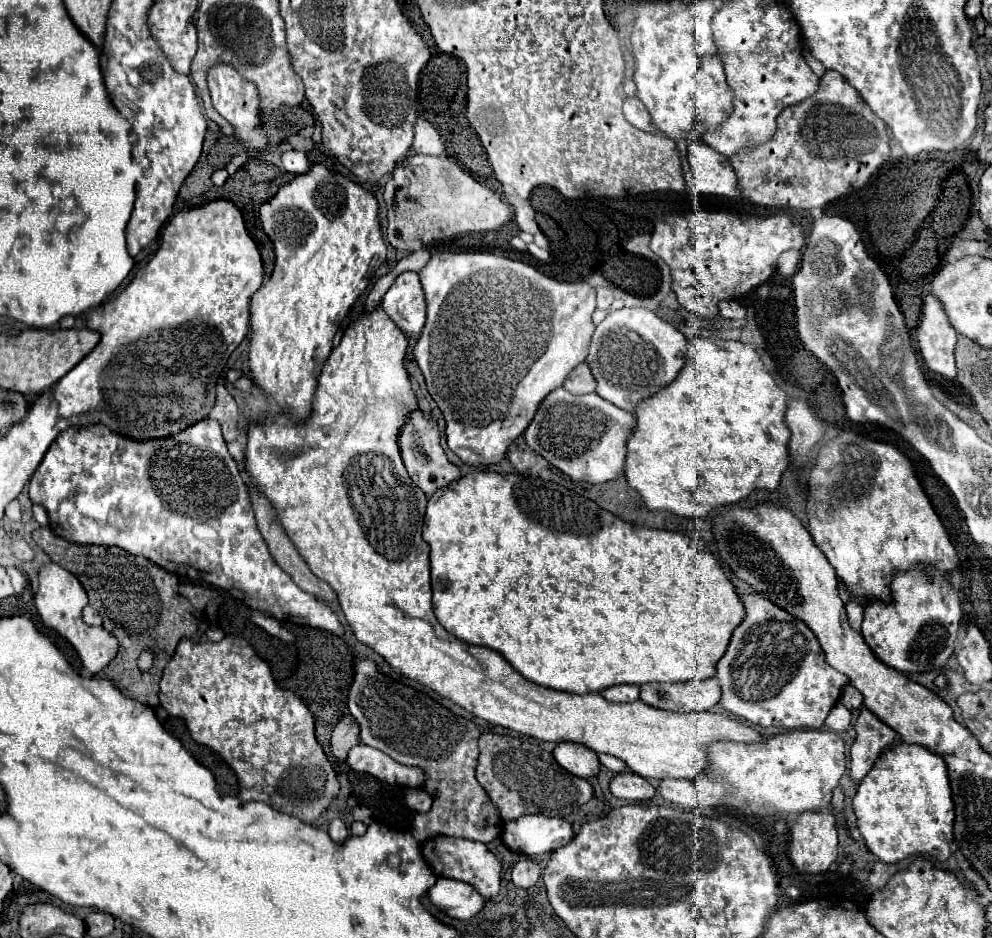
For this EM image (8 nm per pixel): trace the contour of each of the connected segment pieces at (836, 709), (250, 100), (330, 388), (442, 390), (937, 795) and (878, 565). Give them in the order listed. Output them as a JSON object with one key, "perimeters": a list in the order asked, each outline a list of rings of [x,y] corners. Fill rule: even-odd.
{"perimeters":[[[[837,702],[831,708],[831,712],[829,712],[827,720],[825,720],[825,726],[835,730],[835,732],[847,732],[849,724],[851,724],[851,712],[841,702]]],[[[215,64],[209,68],[207,74],[207,84],[213,100],[213,108],[233,126],[235,138],[247,148],[247,150],[265,150],[269,146],[269,136],[265,132],[265,126],[261,122],[261,112],[259,112],[259,94],[257,86],[249,80],[245,80],[231,64]]],[[[377,308],[373,314],[361,314],[361,318],[357,322],[353,322],[347,330],[345,330],[345,336],[341,340],[341,344],[337,348],[331,350],[325,366],[321,368],[321,374],[317,376],[317,388],[315,388],[315,394],[313,394],[313,402],[311,402],[311,414],[307,420],[301,420],[301,422],[295,422],[291,420],[291,412],[281,412],[277,414],[271,422],[269,420],[261,420],[261,422],[255,422],[247,428],[247,450],[245,450],[245,468],[247,468],[247,476],[249,482],[257,488],[257,492],[261,492],[269,502],[271,506],[277,510],[277,520],[279,524],[283,526],[285,534],[289,536],[289,540],[293,542],[293,546],[297,548],[297,552],[301,554],[301,558],[307,562],[309,570],[325,580],[339,596],[339,604],[345,612],[345,618],[349,622],[349,626],[353,628],[355,636],[369,644],[377,654],[381,654],[387,664],[391,668],[395,668],[397,672],[405,674],[407,678],[413,678],[425,686],[429,686],[431,690],[435,690],[437,694],[453,700],[455,704],[459,704],[461,708],[465,708],[467,712],[491,722],[491,724],[497,724],[497,726],[503,726],[503,728],[511,728],[519,734],[527,734],[527,736],[533,736],[537,740],[547,740],[547,742],[563,742],[563,740],[569,740],[569,742],[579,742],[591,750],[595,750],[597,754],[605,752],[605,754],[613,754],[617,758],[621,758],[635,774],[639,776],[645,776],[645,778],[657,778],[657,780],[663,780],[663,778],[685,778],[685,780],[695,780],[699,776],[705,774],[707,766],[709,766],[709,756],[707,756],[707,748],[709,744],[717,742],[717,740],[731,740],[731,742],[745,742],[745,744],[751,744],[751,742],[761,742],[763,736],[731,718],[729,714],[719,714],[719,712],[669,712],[669,710],[661,710],[661,708],[653,708],[653,706],[647,706],[645,702],[637,700],[637,702],[625,702],[625,704],[613,704],[613,702],[607,702],[601,694],[567,694],[567,692],[559,692],[559,690],[551,690],[551,688],[545,688],[545,686],[539,686],[539,684],[533,684],[531,680],[523,678],[499,652],[495,650],[489,650],[489,648],[483,648],[483,646],[473,646],[473,644],[467,644],[459,638],[455,638],[453,634],[449,634],[435,618],[433,614],[433,604],[431,604],[431,582],[429,582],[429,544],[423,542],[421,538],[421,528],[423,528],[423,516],[425,516],[425,506],[427,506],[427,496],[425,492],[419,492],[419,488],[415,488],[415,484],[411,482],[411,478],[407,476],[407,470],[403,466],[403,460],[401,460],[401,452],[399,452],[399,446],[397,446],[397,434],[399,434],[399,428],[403,426],[403,420],[407,418],[407,412],[415,410],[417,408],[417,400],[413,396],[413,390],[411,390],[411,384],[409,384],[409,376],[407,376],[407,370],[403,366],[403,358],[405,358],[405,350],[407,350],[407,338],[405,334],[397,328],[397,324],[393,324],[393,320],[381,310]]],[[[435,252],[419,276],[427,300],[427,322],[417,338],[413,354],[425,376],[427,390],[447,422],[447,446],[469,466],[497,464],[503,460],[509,444],[531,424],[541,400],[551,390],[559,388],[569,372],[587,358],[589,342],[595,330],[591,320],[593,310],[597,308],[595,288],[587,282],[559,282],[539,272],[535,266],[489,252]],[[491,272],[519,272],[519,276],[527,276],[535,288],[543,288],[543,292],[551,296],[553,336],[547,340],[547,352],[543,352],[535,364],[531,364],[531,356],[523,352],[523,344],[515,344],[511,336],[503,336],[503,340],[499,340],[499,324],[495,324],[495,320],[487,320],[487,324],[479,320],[479,312],[487,312],[487,308],[479,308],[479,300],[475,300],[475,280],[483,280],[483,276],[491,276]]],[[[897,744],[885,748],[861,780],[853,810],[867,848],[885,864],[901,862],[913,854],[943,862],[951,854],[955,810],[947,768],[943,758],[925,746]]],[[[841,430],[834,442],[819,450],[817,464],[809,472],[809,498],[805,510],[809,516],[809,532],[817,548],[827,556],[837,578],[843,580],[853,594],[865,600],[891,600],[889,586],[893,572],[913,568],[917,562],[931,562],[943,574],[951,574],[959,566],[955,546],[923,490],[913,462],[891,444],[865,438],[851,430]]]]}

